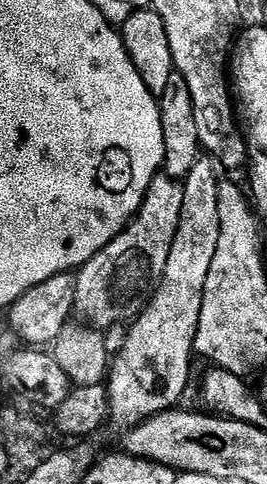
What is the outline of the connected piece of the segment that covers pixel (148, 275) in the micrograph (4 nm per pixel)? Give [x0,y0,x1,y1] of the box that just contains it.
[76,172,184,332]

